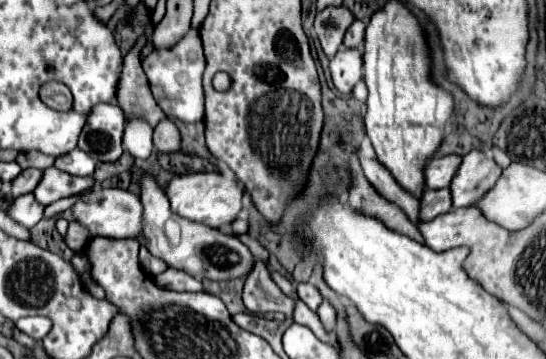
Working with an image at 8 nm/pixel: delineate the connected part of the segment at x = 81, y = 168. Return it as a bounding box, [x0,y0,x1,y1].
[54,149,95,175]

